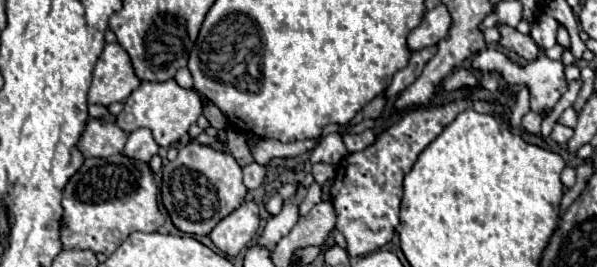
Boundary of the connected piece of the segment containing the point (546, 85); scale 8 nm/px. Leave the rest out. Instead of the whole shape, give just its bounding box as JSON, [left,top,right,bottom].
[471,48,567,112]

